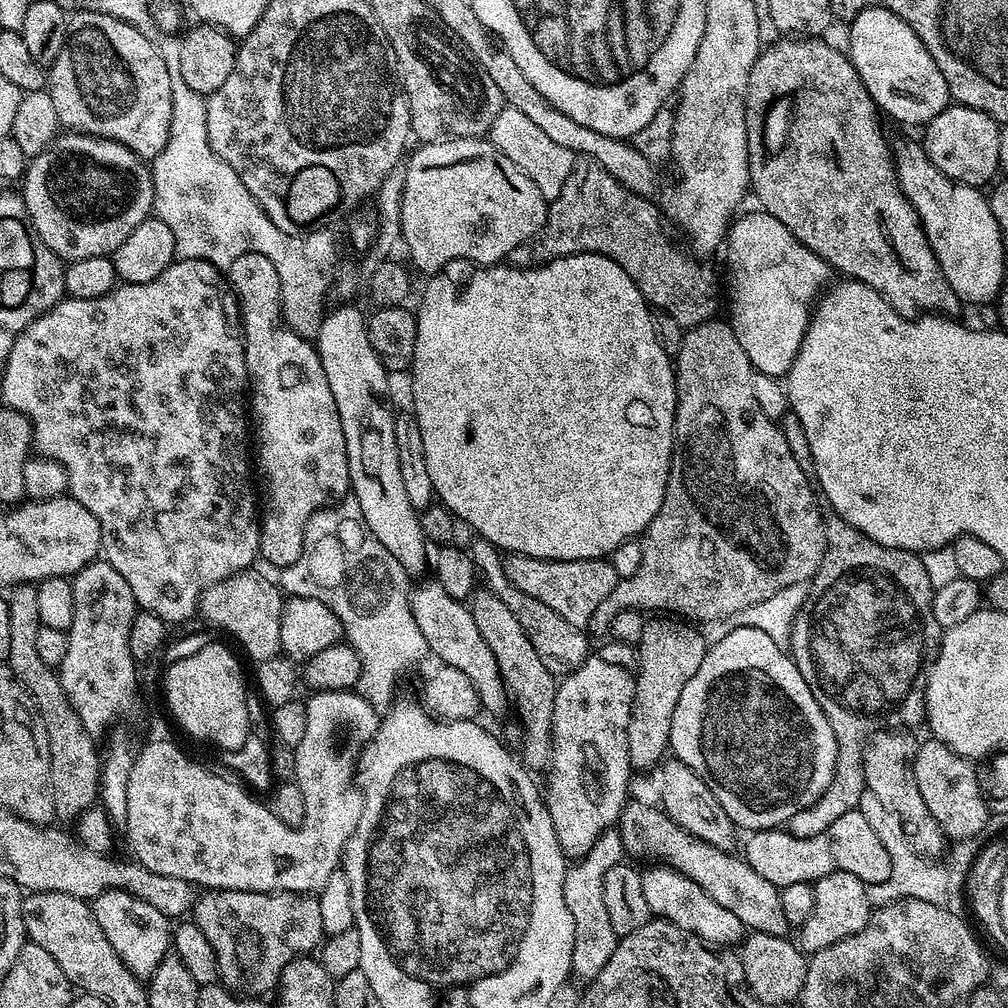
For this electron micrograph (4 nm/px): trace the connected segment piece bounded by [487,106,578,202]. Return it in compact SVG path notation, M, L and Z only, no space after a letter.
M507 106L498 114L498 118L494 118L494 126L490 126L487 139L492 141L498 151L506 154L506 158L510 158L510 162L514 162L514 166L518 166L518 170L522 170L522 174L534 182L534 186L538 186L548 202L562 194L562 186L566 186L573 168L578 164L577 157L566 150L566 146L558 146L558 142L553 142L540 127L534 126L526 114Z

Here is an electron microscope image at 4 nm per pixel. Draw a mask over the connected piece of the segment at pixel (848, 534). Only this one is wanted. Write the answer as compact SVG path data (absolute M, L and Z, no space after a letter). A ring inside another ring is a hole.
M789 414L784 417L782 427L786 446L790 446L794 462L802 466L806 482L810 482L810 490L816 496L826 537L820 569L808 584L808 597L804 600L796 621L792 623L790 641L792 661L798 666L802 678L806 678L806 686L810 686L818 706L822 706L836 739L836 769L830 786L826 786L824 793L806 810L798 810L798 814L790 817L786 825L787 832L794 838L814 838L814 834L822 834L822 830L826 830L826 826L830 826L834 818L858 808L859 799L865 790L862 745L868 737L881 730L912 730L915 729L915 724L925 723L926 665L936 659L942 630L938 622L934 622L934 590L930 586L930 578L926 578L920 556L901 548L882 546L847 524L828 505L826 494L818 482L816 463L810 454L810 442L806 442L806 430L802 430L802 422Z

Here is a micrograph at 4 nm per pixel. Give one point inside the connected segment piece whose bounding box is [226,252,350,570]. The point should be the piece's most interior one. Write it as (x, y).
(303, 459)

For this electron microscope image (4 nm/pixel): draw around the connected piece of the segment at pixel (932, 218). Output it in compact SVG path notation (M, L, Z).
M904 140L900 145L895 145L894 163L902 194L906 194L918 214L934 258L938 258L938 266L946 282L950 282L954 294L958 294L965 305L977 306L995 301L1006 284L1006 246L1002 242L989 197L979 188L946 178L938 166L928 161L923 143Z

